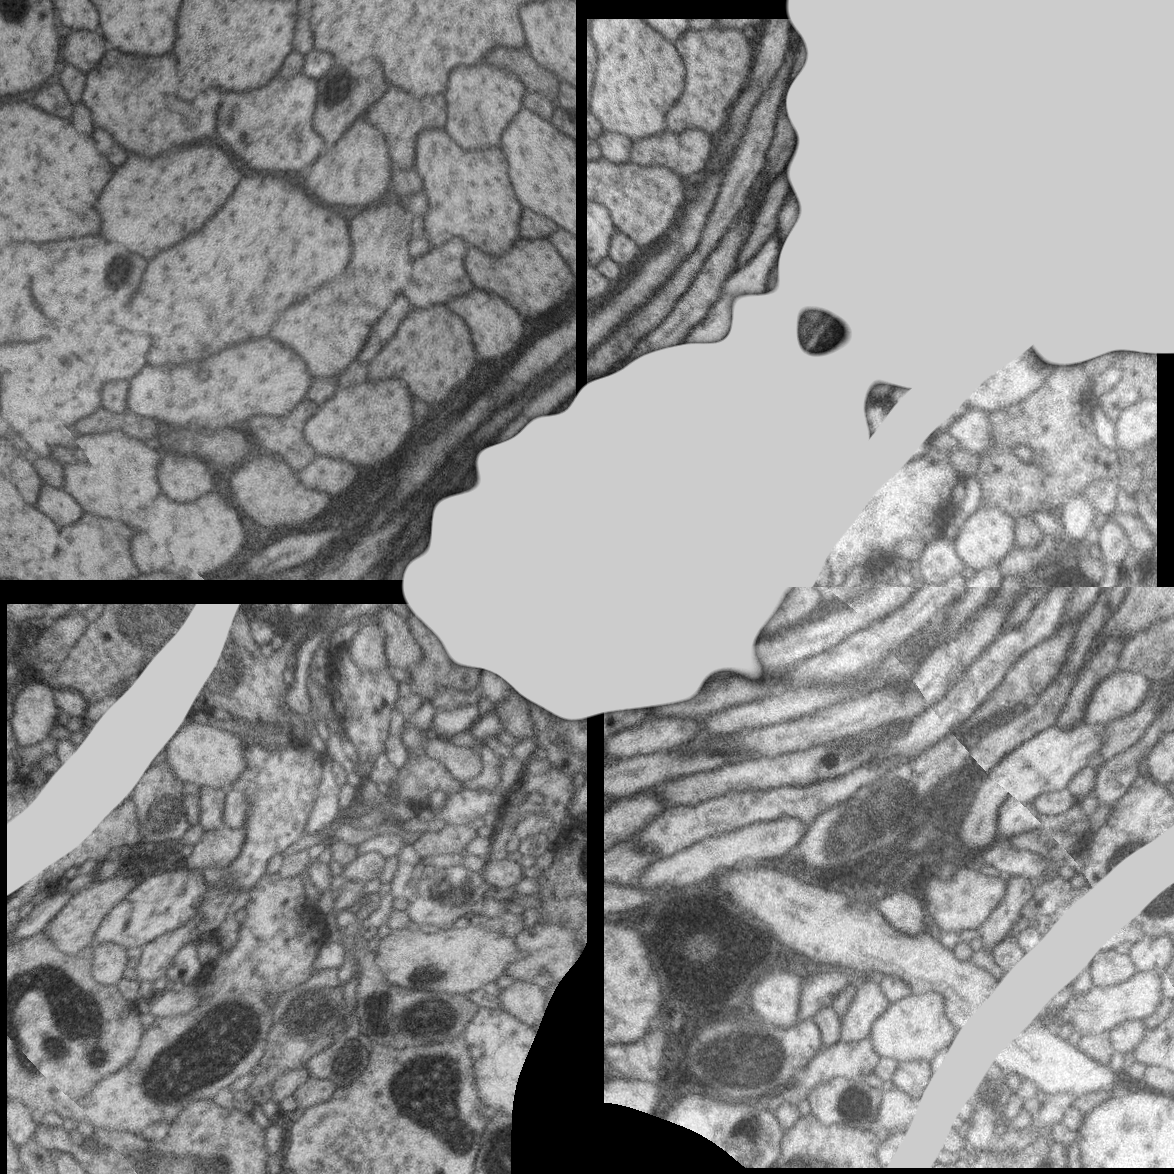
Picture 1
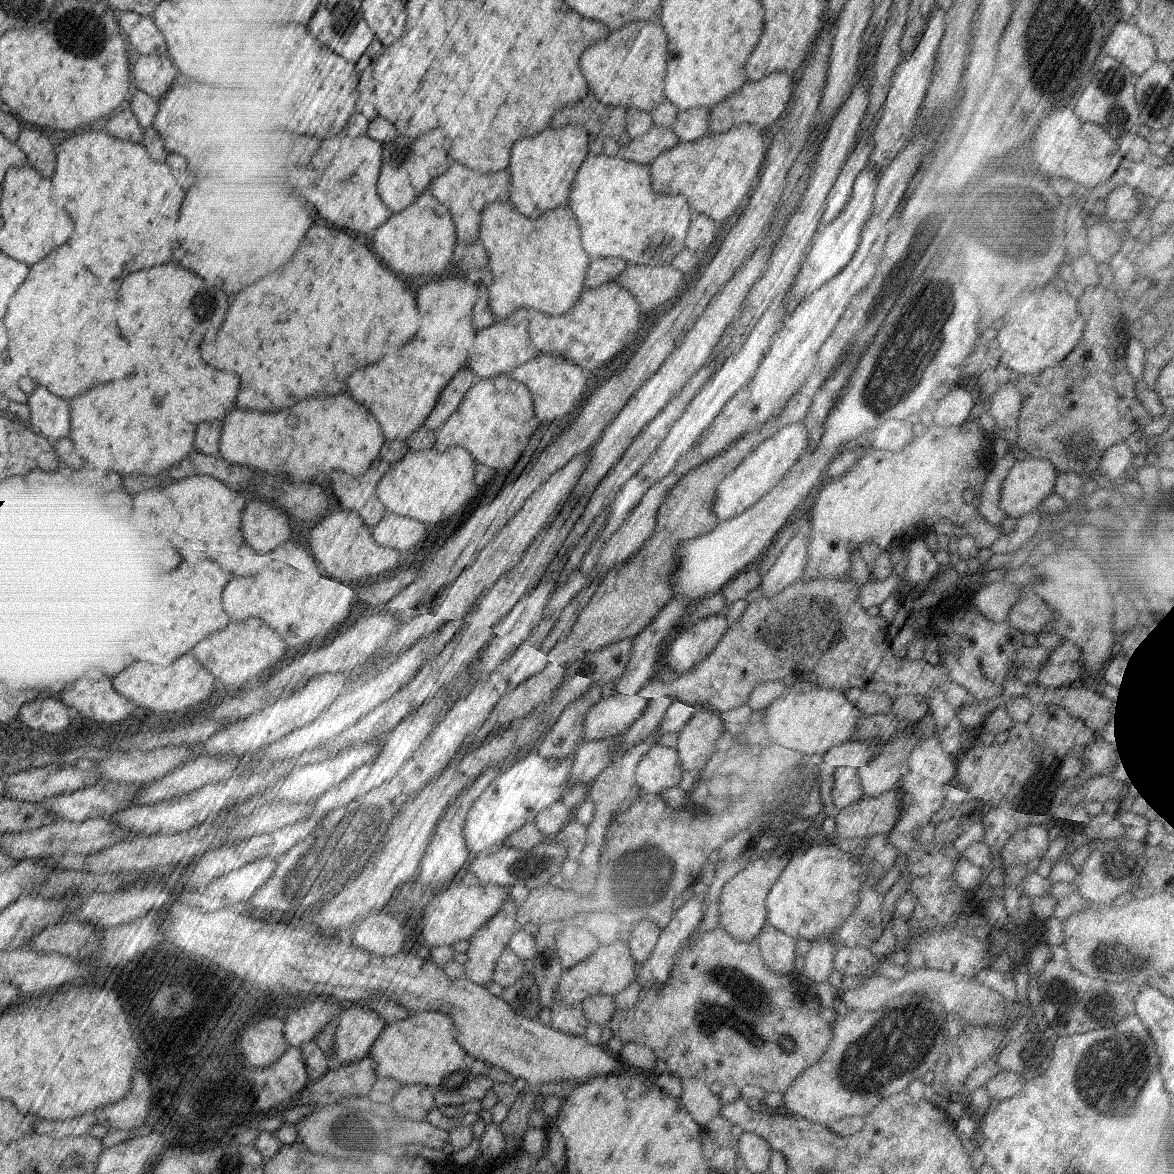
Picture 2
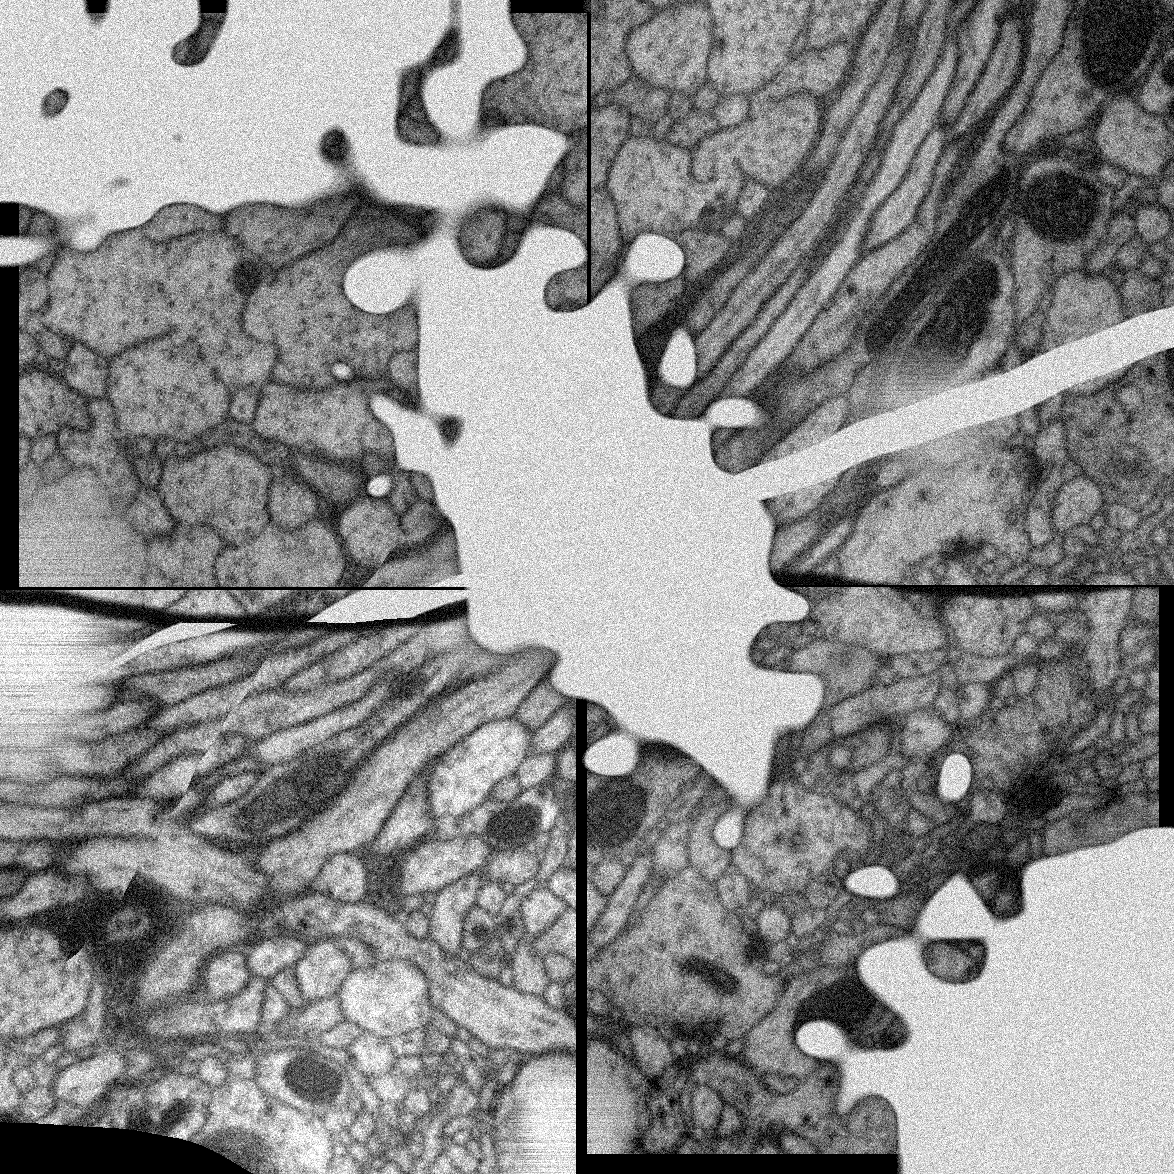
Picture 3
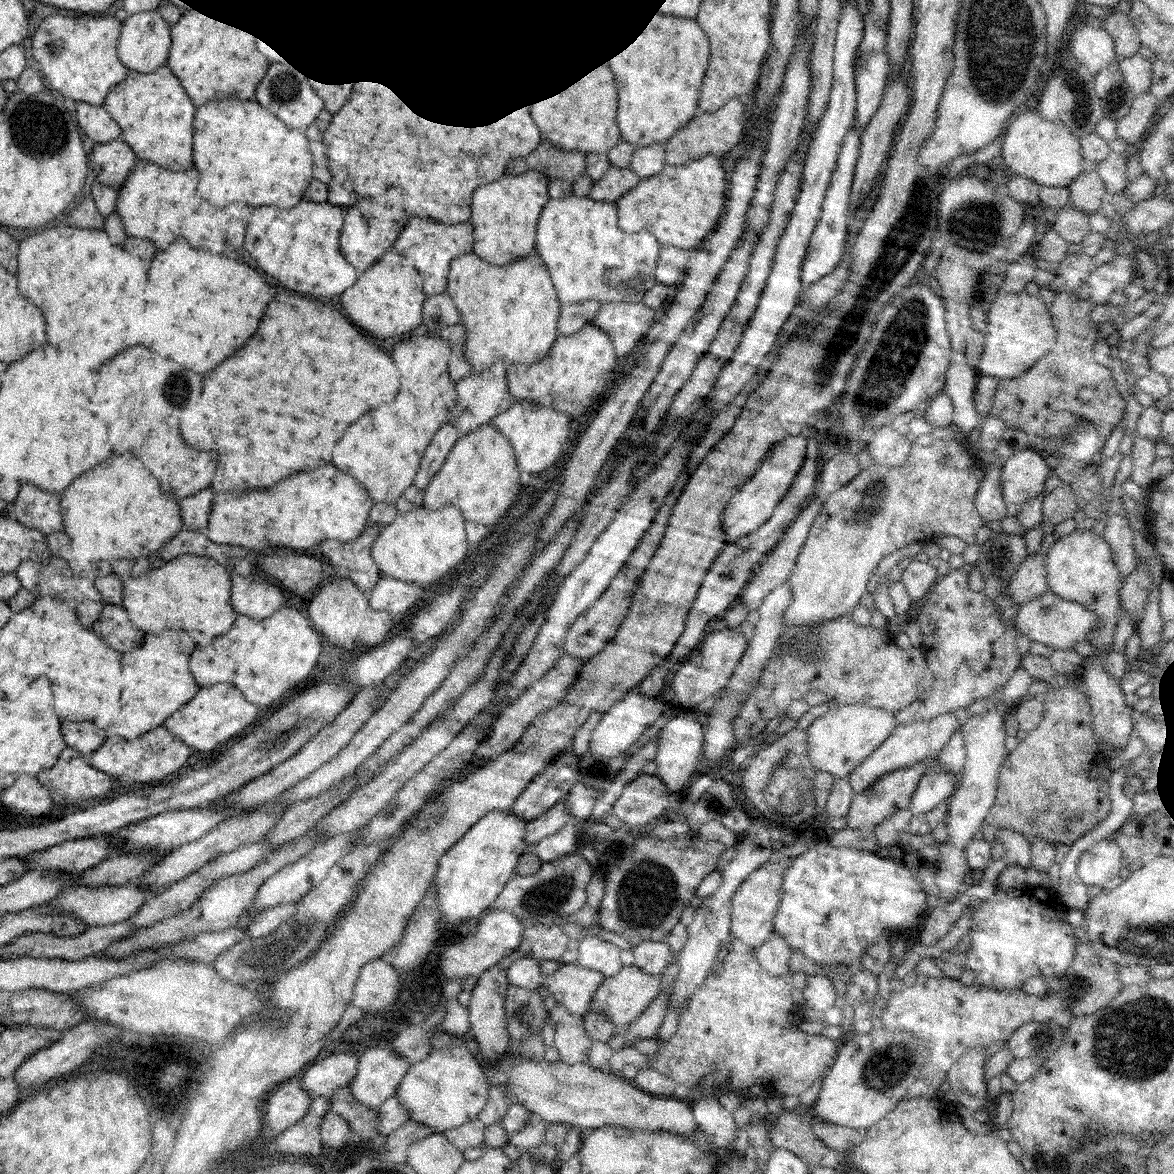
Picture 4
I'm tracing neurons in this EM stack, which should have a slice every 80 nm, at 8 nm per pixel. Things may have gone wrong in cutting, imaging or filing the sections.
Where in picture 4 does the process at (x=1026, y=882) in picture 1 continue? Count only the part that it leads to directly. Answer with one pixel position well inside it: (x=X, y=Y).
(x=487, y=1011)

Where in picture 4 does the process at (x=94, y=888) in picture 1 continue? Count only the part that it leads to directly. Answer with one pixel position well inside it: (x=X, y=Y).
(x=755, y=903)

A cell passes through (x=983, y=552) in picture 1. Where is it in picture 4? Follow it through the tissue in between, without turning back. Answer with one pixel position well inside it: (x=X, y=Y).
(x=1023, y=477)

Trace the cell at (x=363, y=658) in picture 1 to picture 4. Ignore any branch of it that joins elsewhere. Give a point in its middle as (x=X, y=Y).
(x=1029, y=580)

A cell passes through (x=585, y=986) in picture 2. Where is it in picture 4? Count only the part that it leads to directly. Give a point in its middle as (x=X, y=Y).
(x=621, y=998)

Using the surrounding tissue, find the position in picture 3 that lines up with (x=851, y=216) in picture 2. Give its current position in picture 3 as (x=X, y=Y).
(x=900, y=189)

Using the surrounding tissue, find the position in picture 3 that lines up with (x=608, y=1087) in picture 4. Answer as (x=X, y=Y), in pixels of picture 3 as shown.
(x=558, y=1022)

